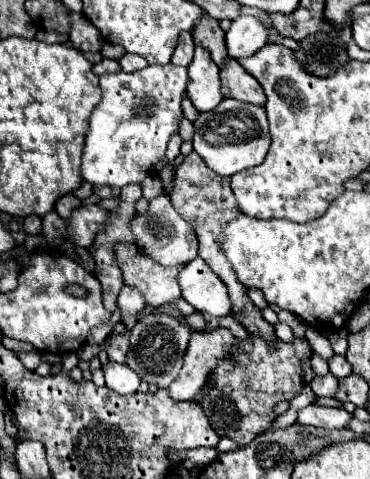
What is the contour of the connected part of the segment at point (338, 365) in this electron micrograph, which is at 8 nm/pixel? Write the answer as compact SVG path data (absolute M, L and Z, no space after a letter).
M334 354L334 356L328 361L329 371L336 376L336 378L346 378L352 374L350 370L350 364L346 362L345 356Z

